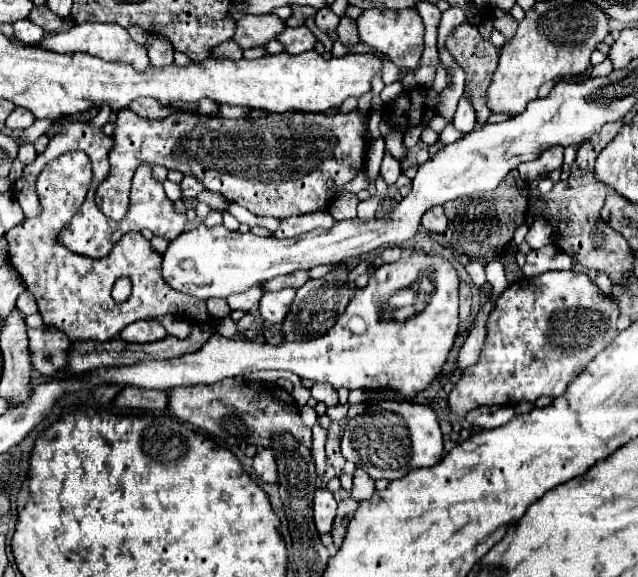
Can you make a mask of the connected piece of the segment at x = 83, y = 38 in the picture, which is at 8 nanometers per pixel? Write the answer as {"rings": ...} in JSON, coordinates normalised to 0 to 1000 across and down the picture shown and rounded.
{"rings":[[[132,38],[132,42],[119,42],[113,49],[107,49],[103,55],[91,55],[91,59],[78,59],[69,62],[66,73],[60,76],[60,83],[66,87],[85,87],[94,94],[113,94],[113,90],[138,90],[144,97],[154,97],[160,104],[169,107],[197,107],[201,114],[210,114],[210,121],[223,125],[223,121],[235,121],[238,107],[232,101],[232,90],[226,80],[216,80],[197,49],[185,45],[185,42],[157,42],[157,38]]]}

